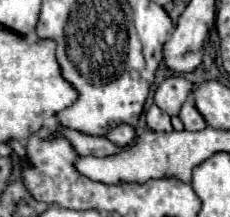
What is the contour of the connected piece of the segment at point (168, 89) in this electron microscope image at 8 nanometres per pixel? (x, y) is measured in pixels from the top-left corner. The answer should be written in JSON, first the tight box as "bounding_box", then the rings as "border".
{"bounding_box":[154,75,192,115],"border":[[[172,75],[172,77],[166,77],[156,93],[154,93],[154,103],[168,115],[178,115],[182,103],[186,101],[186,97],[190,95],[192,91],[192,83],[186,81],[184,77],[180,75]]]}

